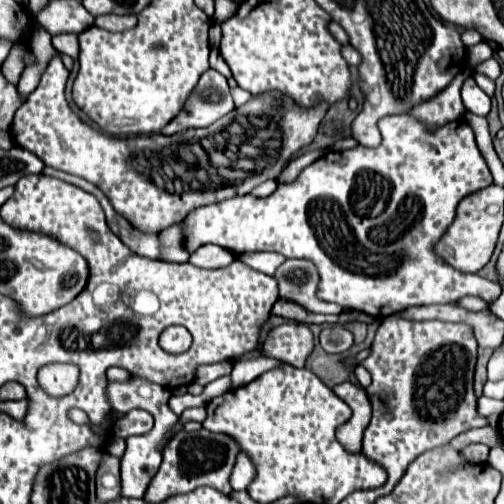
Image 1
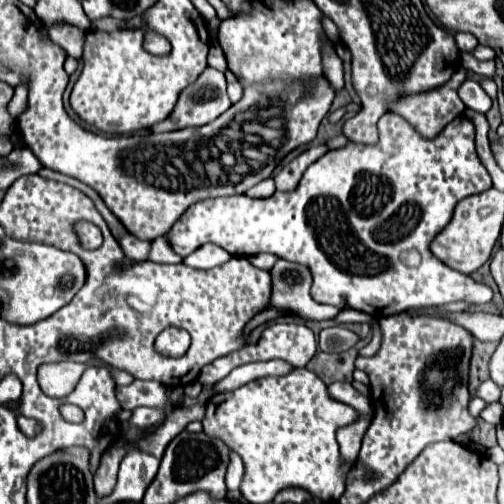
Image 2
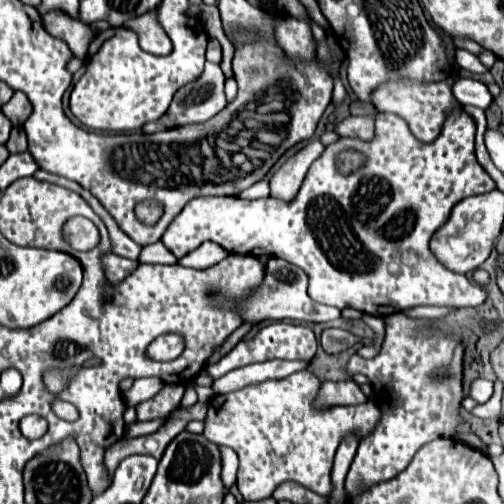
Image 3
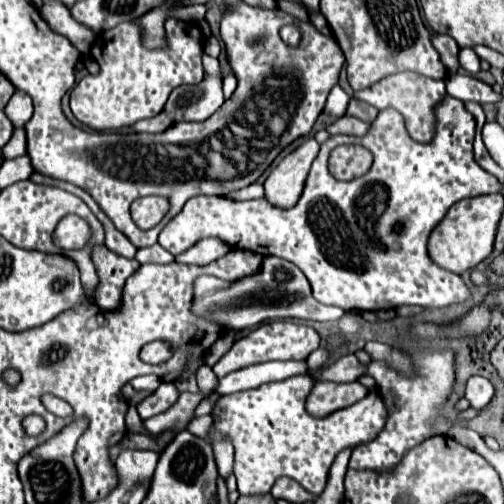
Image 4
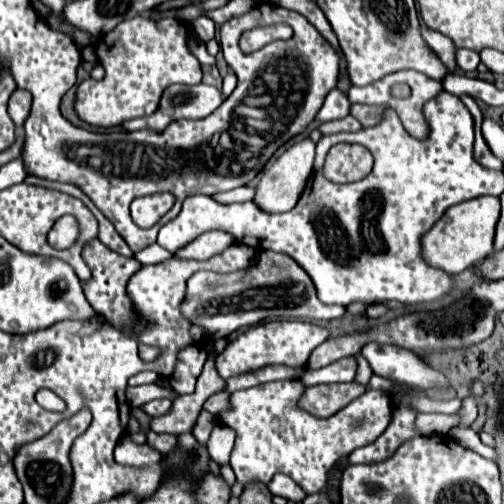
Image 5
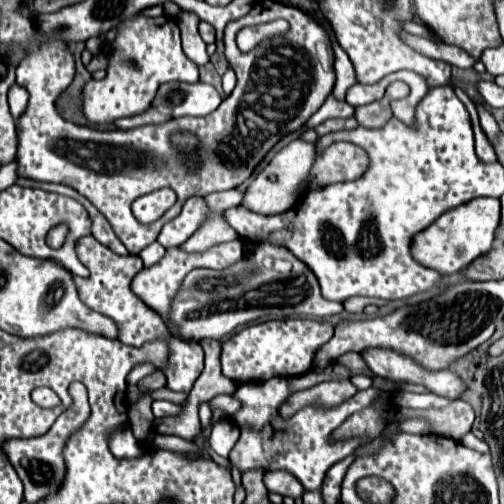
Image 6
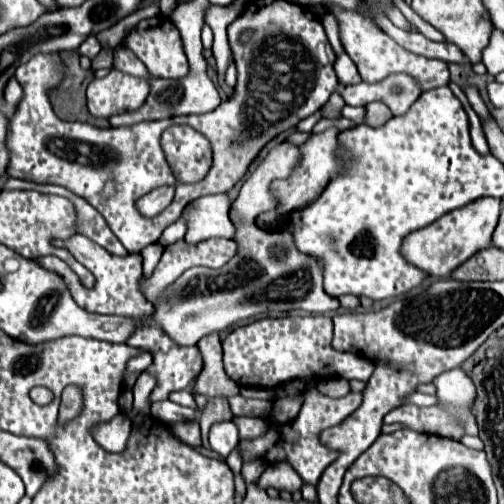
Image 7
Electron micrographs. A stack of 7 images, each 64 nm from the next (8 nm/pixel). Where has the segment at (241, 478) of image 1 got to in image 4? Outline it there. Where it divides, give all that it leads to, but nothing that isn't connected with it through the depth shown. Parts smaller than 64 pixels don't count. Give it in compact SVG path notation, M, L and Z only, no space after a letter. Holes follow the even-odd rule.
M228 440L222 442L212 442L214 448L214 456L216 456L216 466L220 476L226 480L232 474L232 466L234 466L234 448Z

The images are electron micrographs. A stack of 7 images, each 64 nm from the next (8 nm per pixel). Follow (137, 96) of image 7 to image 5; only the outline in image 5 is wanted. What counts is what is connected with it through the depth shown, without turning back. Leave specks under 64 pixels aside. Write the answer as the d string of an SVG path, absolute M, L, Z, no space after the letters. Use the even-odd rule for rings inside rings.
M146 16L120 22L112 32L100 36L94 44L98 62L106 74L102 80L88 78L78 84L74 110L76 114L98 128L120 126L126 120L150 116L160 104L164 88L170 84L192 84L202 80L200 62L188 46L192 28L180 20L152 22Z

